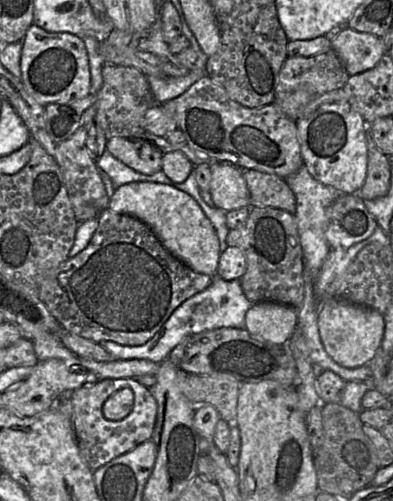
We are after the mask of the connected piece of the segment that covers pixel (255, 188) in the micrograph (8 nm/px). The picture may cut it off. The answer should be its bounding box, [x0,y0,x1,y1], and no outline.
[242,169,296,213]

